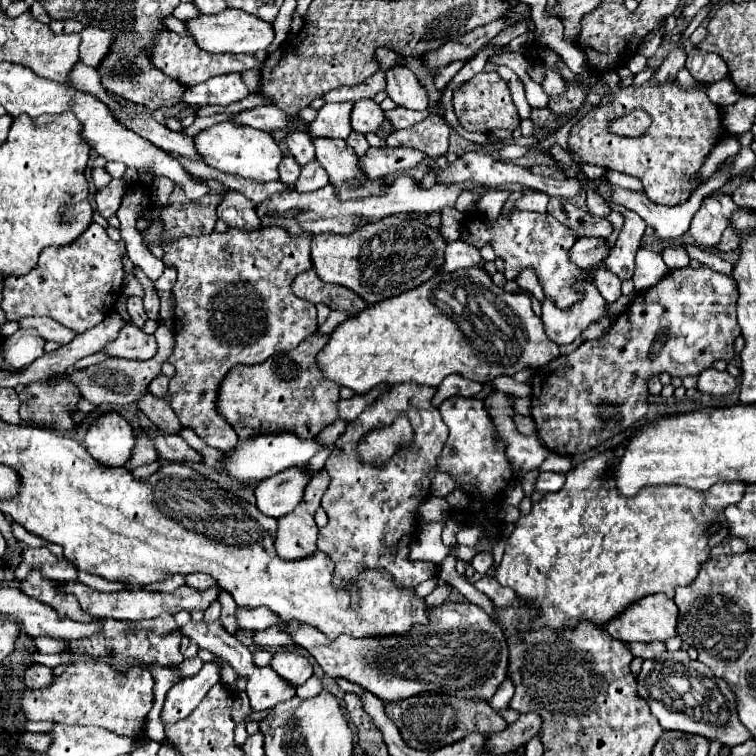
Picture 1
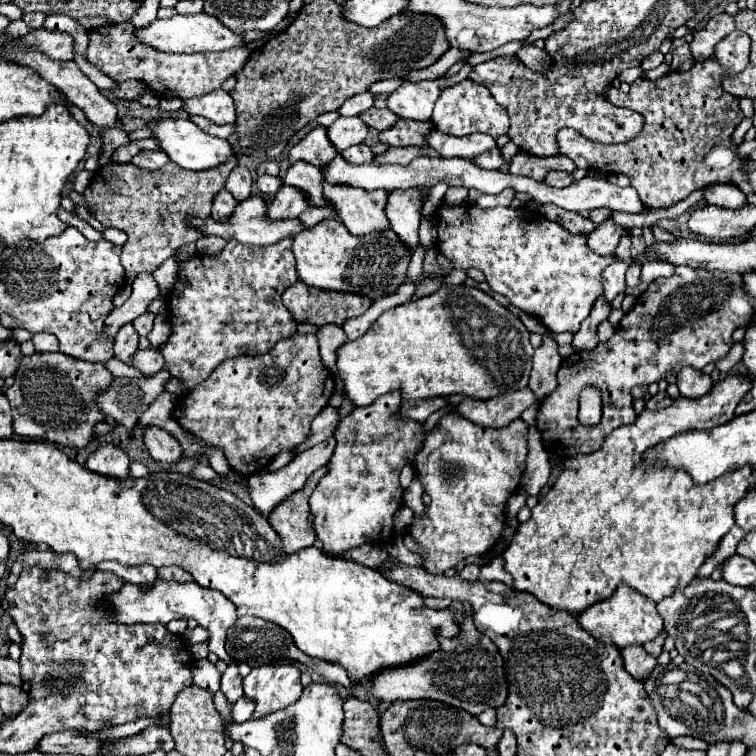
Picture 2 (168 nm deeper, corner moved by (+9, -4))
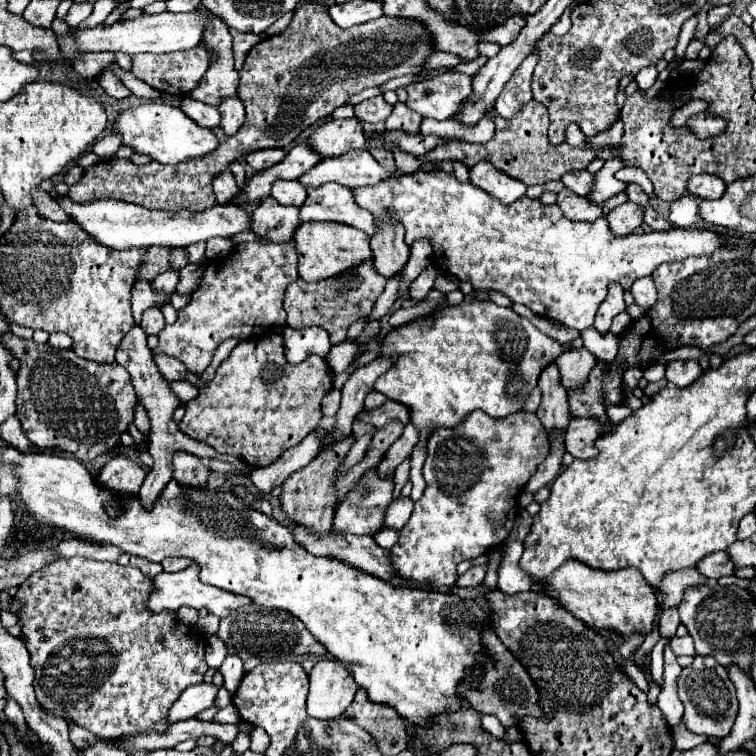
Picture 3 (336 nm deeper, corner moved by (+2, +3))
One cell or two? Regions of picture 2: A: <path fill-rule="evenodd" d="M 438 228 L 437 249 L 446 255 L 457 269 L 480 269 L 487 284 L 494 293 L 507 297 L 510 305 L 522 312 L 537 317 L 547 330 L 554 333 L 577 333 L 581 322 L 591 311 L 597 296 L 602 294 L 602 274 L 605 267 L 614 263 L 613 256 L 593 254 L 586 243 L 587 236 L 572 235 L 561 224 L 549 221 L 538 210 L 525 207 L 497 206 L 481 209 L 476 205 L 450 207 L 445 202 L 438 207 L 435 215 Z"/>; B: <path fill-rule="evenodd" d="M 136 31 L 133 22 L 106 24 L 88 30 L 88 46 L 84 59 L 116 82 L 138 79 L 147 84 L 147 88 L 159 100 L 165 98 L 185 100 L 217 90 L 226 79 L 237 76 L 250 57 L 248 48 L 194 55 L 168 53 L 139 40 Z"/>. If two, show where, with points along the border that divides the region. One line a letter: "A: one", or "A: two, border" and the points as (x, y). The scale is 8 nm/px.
A: one
B: one

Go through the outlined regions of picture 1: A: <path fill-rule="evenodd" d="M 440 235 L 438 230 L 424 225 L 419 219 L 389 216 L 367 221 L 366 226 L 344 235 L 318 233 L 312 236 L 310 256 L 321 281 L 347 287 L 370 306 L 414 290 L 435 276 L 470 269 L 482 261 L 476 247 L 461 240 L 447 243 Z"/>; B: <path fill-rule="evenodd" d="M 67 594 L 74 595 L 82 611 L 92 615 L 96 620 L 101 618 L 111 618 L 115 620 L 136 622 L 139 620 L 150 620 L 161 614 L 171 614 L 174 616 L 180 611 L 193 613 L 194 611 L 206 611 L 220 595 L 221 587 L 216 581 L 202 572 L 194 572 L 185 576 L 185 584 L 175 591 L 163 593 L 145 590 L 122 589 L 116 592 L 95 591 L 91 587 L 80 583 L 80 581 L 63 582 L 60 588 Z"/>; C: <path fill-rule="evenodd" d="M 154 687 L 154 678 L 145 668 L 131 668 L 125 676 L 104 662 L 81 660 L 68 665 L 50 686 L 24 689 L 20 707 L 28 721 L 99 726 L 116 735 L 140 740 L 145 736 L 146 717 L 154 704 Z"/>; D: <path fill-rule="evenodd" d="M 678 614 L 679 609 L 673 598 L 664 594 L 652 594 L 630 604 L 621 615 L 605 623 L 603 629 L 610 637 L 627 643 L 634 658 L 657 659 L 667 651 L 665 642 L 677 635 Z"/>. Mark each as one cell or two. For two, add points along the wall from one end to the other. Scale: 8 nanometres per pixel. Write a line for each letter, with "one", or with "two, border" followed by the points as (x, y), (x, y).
A: two, border (447, 243), (444, 247), (441, 265), (435, 273), (436, 275)
B: two, border (185, 585), (200, 589), (210, 585), (216, 586)
C: one
D: two, border (664, 642), (634, 641), (627, 644)

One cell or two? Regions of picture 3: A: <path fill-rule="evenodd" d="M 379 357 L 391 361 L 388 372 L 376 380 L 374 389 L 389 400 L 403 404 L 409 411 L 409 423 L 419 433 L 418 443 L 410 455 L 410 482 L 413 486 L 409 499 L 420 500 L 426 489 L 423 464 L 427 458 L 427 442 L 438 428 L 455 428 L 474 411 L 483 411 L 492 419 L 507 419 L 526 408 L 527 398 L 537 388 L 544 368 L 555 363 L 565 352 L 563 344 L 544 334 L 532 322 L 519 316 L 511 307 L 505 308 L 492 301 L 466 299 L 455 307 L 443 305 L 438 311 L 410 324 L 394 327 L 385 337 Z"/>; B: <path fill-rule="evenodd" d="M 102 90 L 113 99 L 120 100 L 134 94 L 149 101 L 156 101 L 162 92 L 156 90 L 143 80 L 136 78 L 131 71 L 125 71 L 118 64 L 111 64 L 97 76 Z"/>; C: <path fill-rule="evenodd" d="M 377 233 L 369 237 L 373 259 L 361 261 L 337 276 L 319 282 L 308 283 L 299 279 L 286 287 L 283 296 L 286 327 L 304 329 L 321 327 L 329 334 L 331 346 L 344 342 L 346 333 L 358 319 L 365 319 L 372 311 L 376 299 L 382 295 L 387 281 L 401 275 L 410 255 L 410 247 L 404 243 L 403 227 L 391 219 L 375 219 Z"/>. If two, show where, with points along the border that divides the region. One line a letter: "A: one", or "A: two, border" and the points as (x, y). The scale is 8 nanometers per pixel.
A: one
B: two, border (106, 69), (112, 71), (133, 92)
C: two, border (373, 259), (372, 268), (387, 280)

